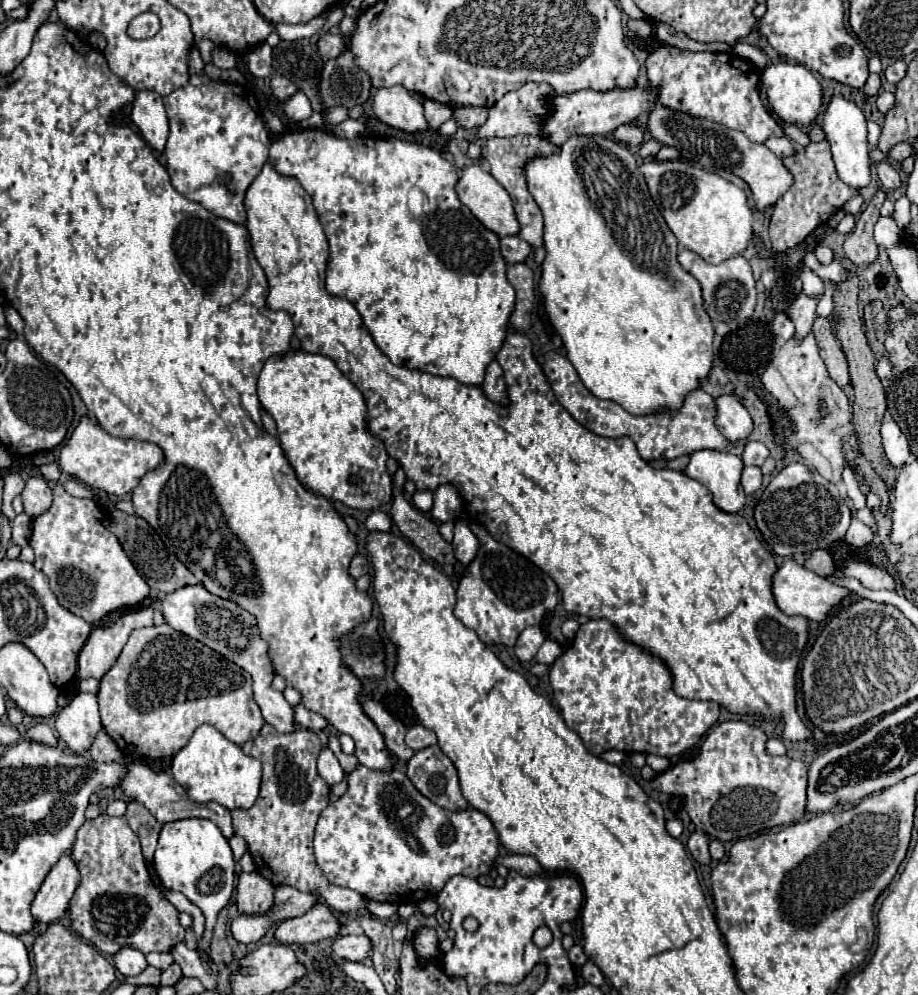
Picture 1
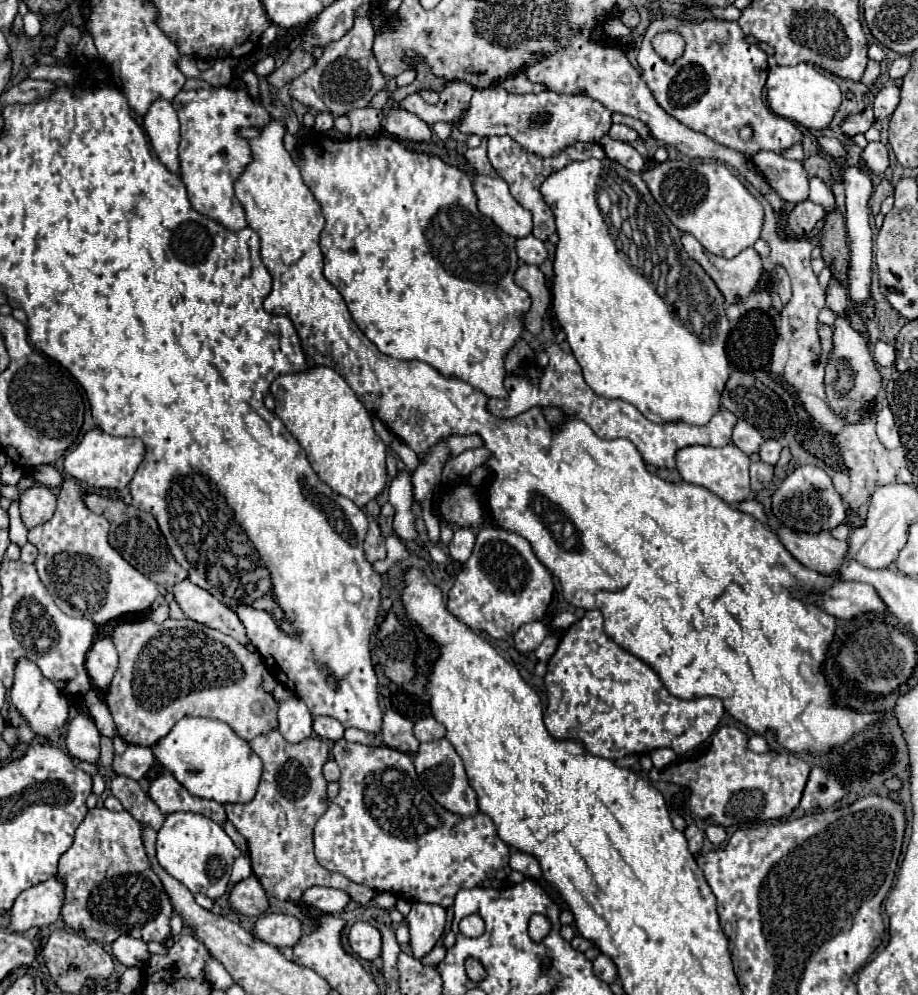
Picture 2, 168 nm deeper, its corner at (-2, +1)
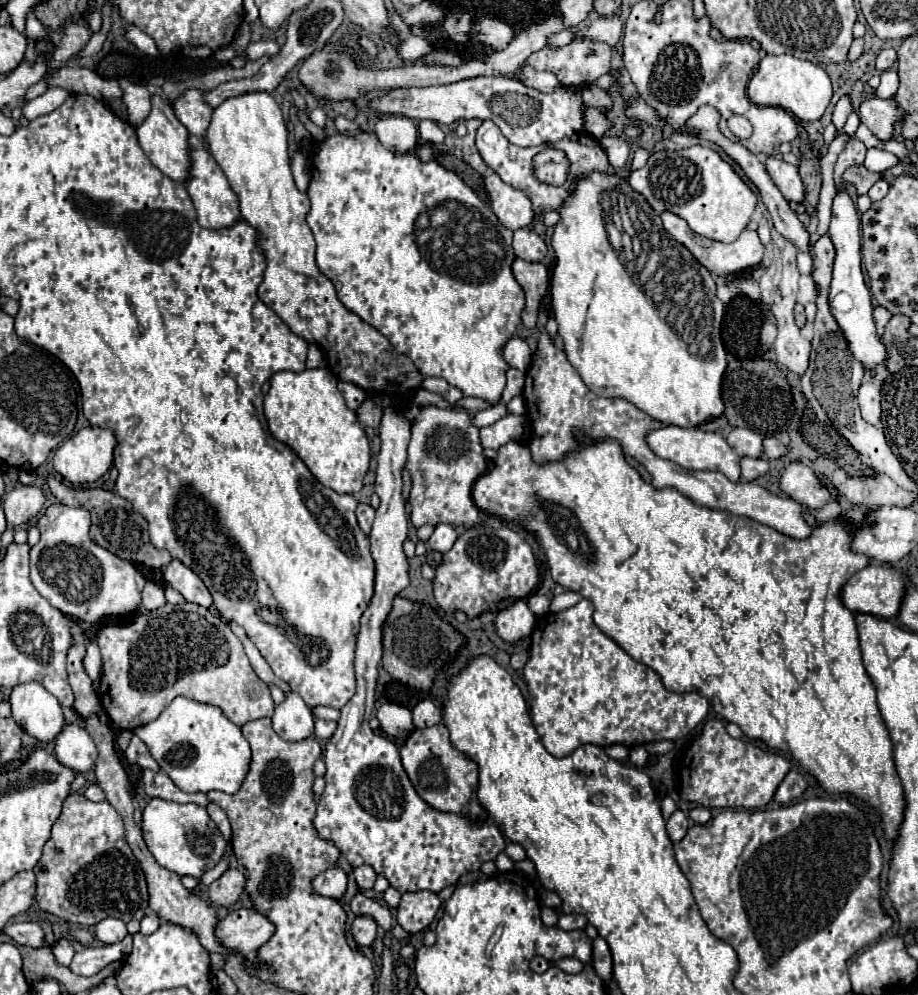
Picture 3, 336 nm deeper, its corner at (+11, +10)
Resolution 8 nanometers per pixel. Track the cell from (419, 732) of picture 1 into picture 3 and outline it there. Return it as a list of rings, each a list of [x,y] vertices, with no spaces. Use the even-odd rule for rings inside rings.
[[[424,699],[420,701],[414,711],[414,727],[430,727],[430,725],[436,725],[442,721],[442,711],[440,707],[436,707],[430,699]]]

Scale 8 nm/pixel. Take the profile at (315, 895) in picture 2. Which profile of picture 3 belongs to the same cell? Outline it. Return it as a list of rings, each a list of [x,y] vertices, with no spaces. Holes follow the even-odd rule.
[[[338,865],[332,867],[332,869],[326,869],[324,873],[320,873],[316,879],[314,879],[314,891],[324,895],[324,897],[334,897],[334,899],[340,899],[344,893],[346,893],[346,883],[348,883],[348,877],[344,873],[344,869],[340,869]]]

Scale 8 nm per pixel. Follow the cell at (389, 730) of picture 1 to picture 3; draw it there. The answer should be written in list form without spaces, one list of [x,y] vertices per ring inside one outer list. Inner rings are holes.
[[[384,703],[380,705],[378,709],[378,715],[380,719],[380,725],[382,725],[382,731],[392,735],[392,737],[398,737],[398,735],[410,735],[414,731],[414,725],[412,725],[412,713],[410,709],[402,707],[402,705],[396,705],[396,703]]]

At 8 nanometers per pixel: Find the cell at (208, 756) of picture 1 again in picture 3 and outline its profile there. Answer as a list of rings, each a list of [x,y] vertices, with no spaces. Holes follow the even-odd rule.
[[[180,695],[160,713],[156,721],[134,729],[134,733],[148,745],[160,769],[170,775],[182,791],[208,793],[216,789],[224,793],[238,793],[249,771],[250,745],[240,727],[234,725],[216,705],[198,703]]]

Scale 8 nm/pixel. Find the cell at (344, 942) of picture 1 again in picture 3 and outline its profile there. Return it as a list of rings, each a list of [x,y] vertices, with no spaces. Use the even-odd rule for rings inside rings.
[[[356,917],[352,925],[352,935],[360,947],[372,945],[372,941],[376,939],[376,931],[378,931],[378,923],[372,917]]]

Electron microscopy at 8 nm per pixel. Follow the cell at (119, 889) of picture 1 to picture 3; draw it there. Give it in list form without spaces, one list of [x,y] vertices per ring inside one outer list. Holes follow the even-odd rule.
[[[70,793],[64,799],[62,813],[52,825],[52,837],[46,841],[42,857],[34,867],[34,873],[36,873],[36,903],[40,905],[40,909],[82,927],[92,927],[106,917],[118,917],[124,923],[128,923],[130,919],[142,919],[148,907],[146,879],[126,843],[122,817],[110,803],[88,801],[82,793]]]

